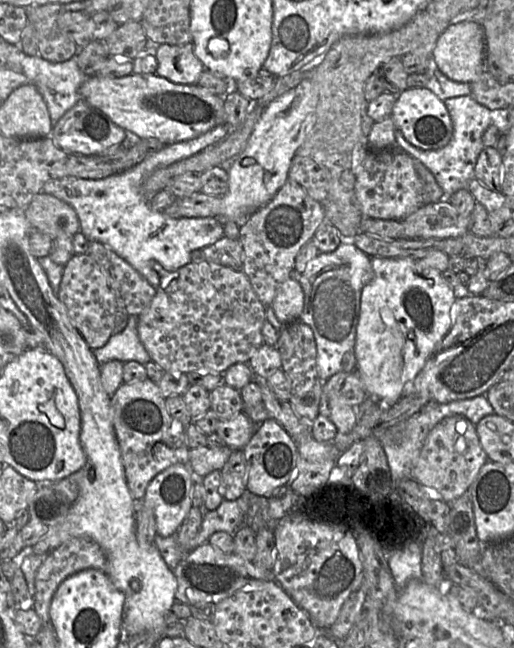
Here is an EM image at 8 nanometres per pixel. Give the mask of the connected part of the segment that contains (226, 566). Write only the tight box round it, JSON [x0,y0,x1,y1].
[174,543,274,606]

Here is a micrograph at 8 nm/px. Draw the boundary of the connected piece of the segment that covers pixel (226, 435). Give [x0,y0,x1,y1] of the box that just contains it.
[216,412,257,450]

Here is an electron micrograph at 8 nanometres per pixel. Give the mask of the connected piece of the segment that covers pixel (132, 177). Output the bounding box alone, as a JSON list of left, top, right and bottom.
[41,124,230,289]

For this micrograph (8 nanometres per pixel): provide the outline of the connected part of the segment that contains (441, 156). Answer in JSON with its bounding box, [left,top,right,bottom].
[395,95,492,201]

